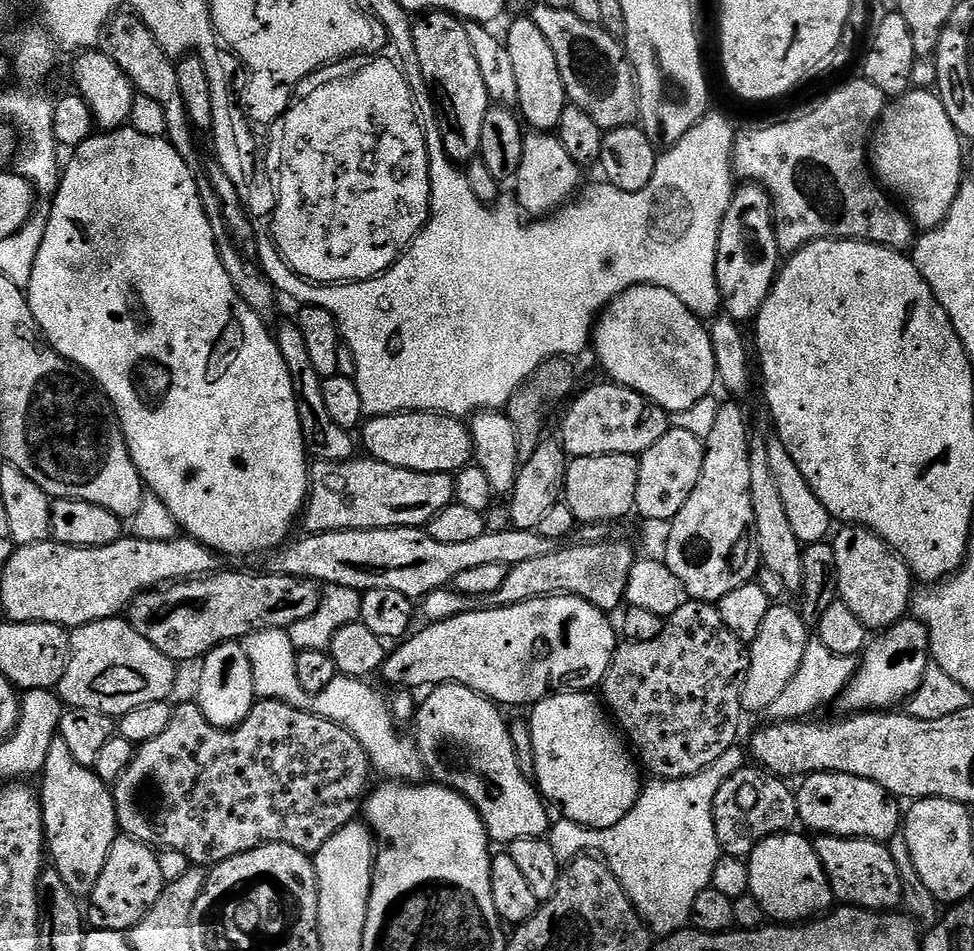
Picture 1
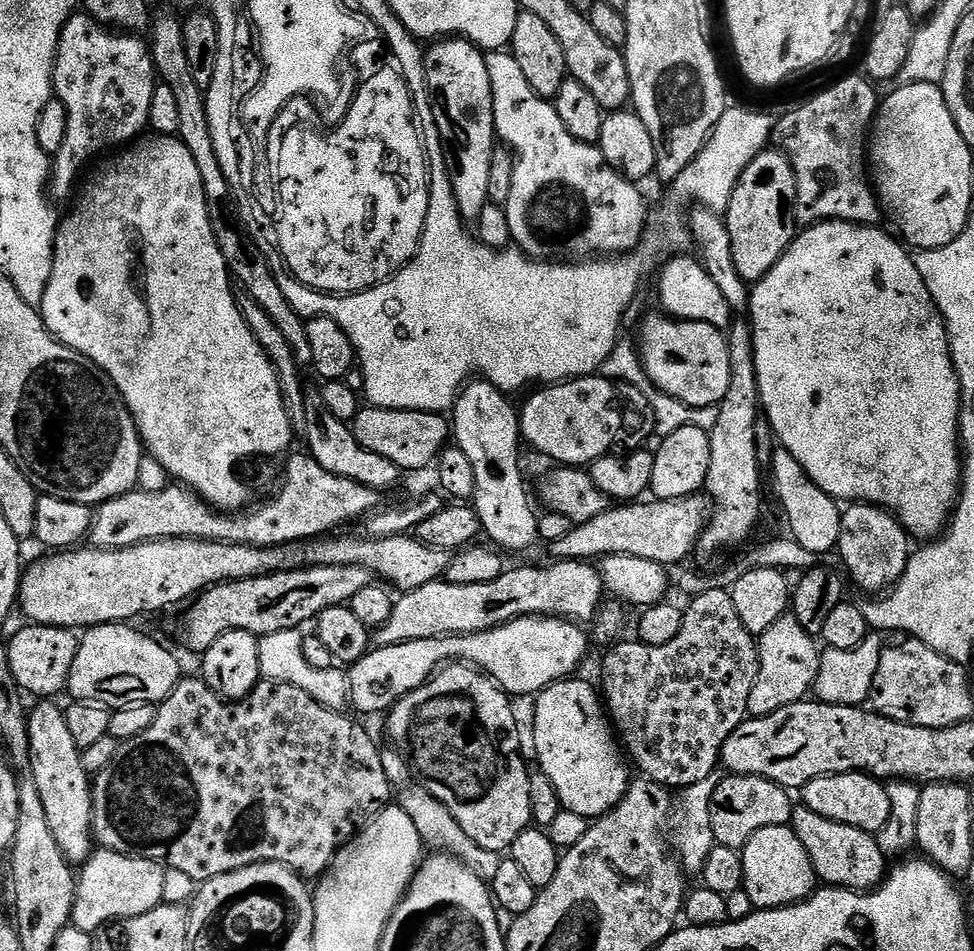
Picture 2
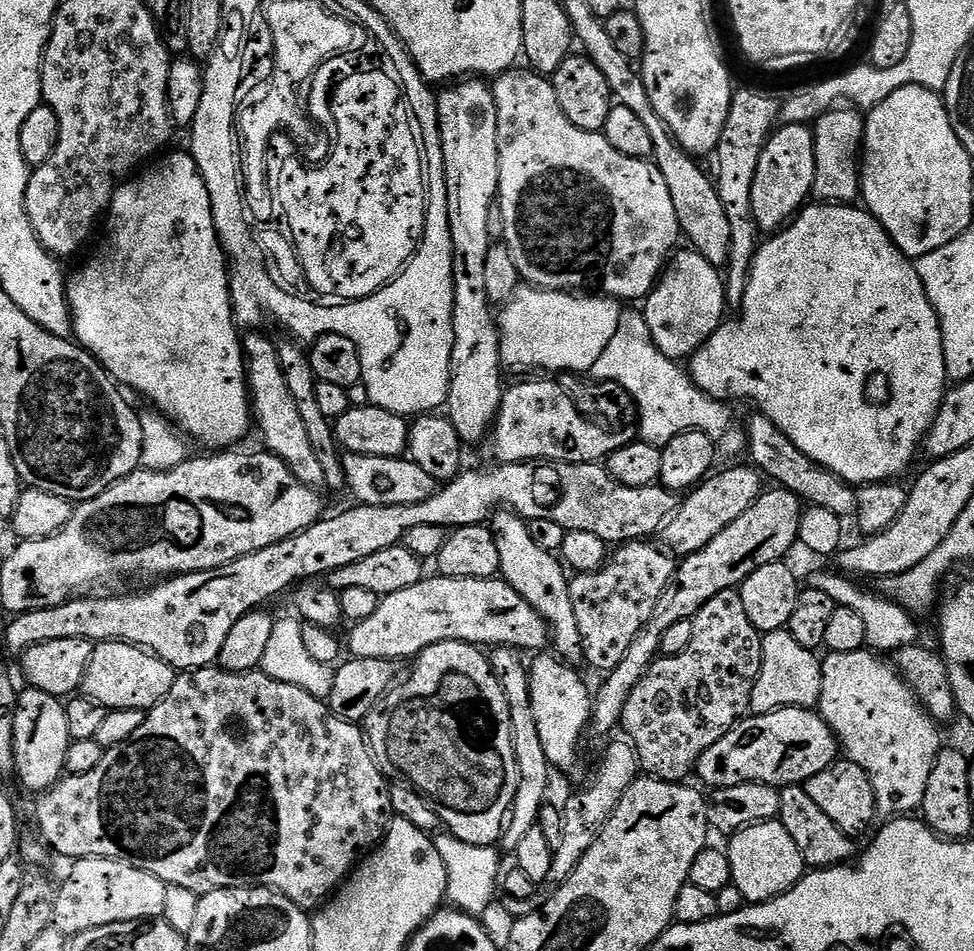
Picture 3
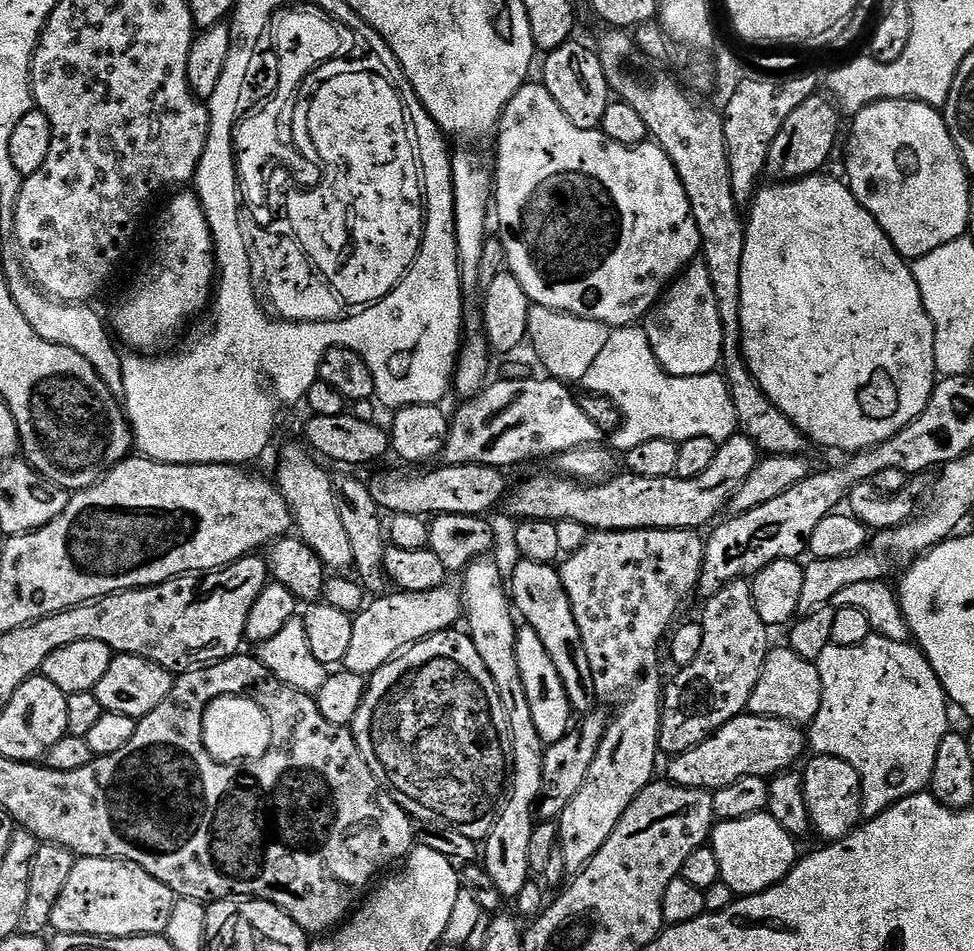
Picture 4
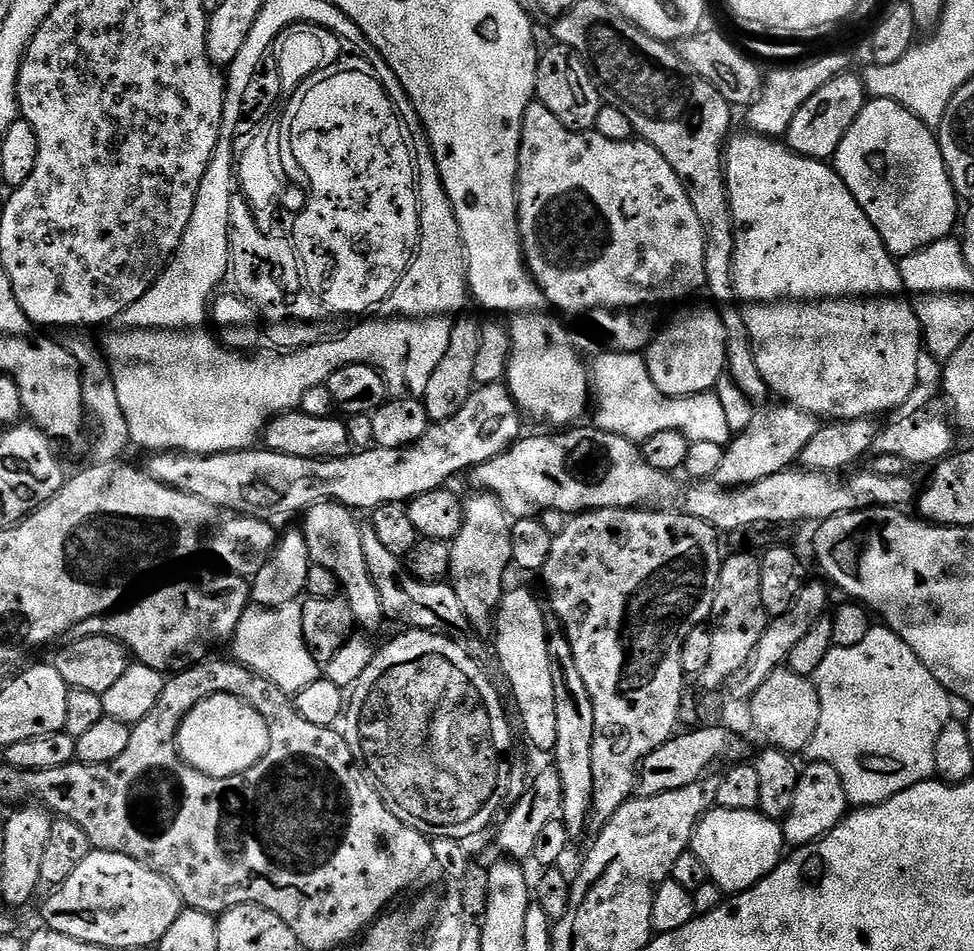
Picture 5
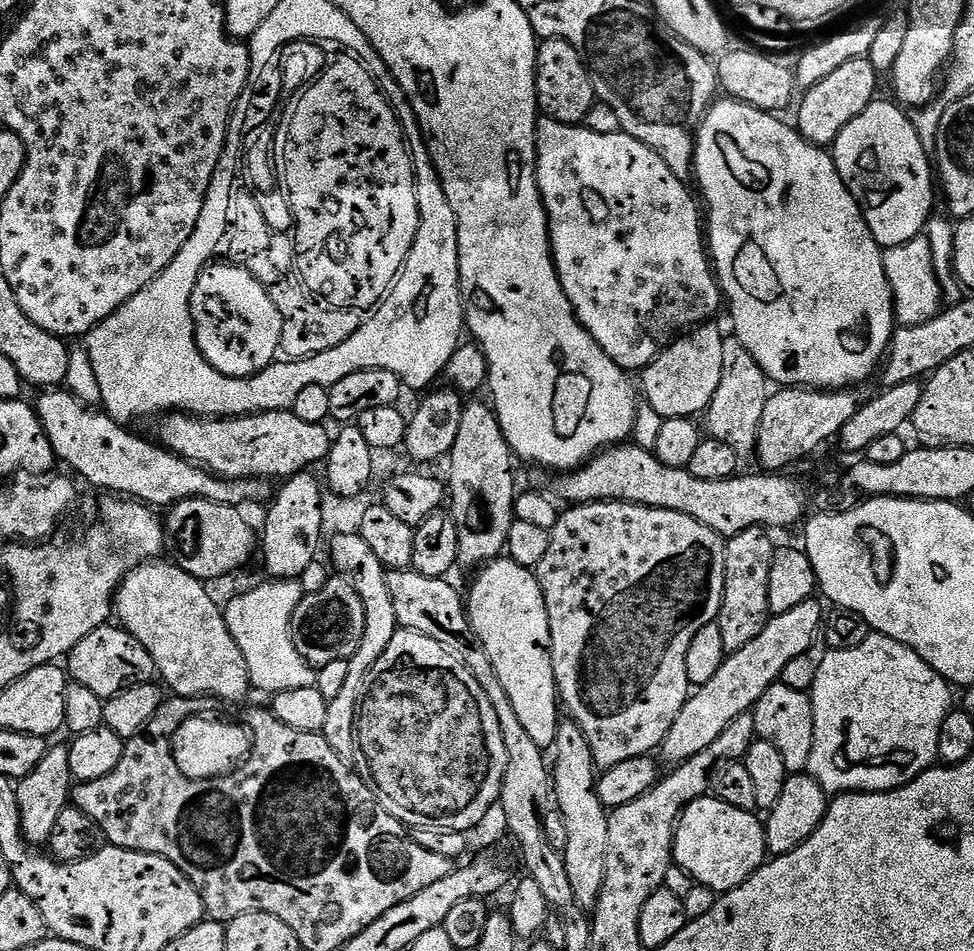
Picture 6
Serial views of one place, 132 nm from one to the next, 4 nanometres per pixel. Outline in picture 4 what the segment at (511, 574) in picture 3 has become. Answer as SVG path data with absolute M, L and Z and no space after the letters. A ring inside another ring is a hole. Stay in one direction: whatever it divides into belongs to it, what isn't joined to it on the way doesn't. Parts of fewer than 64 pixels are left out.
M517 559L515 563L512 576L510 572L510 599L519 619L532 628L538 638L542 638L542 646L546 646L546 654L550 654L562 686L566 686L566 698L570 698L573 713L597 711L598 697L594 674L590 674L590 658L586 658L586 646L582 646L582 634L578 631L578 622L574 622L574 610L562 586L559 571L542 562Z

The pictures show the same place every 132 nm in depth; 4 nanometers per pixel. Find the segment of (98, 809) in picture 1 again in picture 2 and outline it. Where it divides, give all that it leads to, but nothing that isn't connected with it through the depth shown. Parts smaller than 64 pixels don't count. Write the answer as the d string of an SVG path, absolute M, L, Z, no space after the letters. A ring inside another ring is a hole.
M40 702L36 709L27 713L28 737L30 746L28 753L32 759L32 777L38 786L38 794L42 794L42 802L46 809L46 818L50 822L50 830L54 830L54 838L58 842L58 850L73 866L82 866L94 851L92 835L92 785L90 773L82 766L81 749L74 746L74 738L66 726L64 708L56 702Z

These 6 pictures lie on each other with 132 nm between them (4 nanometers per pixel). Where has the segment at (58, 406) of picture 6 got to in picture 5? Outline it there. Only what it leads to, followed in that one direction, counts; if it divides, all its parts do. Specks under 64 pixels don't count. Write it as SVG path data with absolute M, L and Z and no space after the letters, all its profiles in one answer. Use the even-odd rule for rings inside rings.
M503 383L482 384L466 398L466 406L454 418L432 424L428 433L409 448L371 446L333 460L294 458L294 454L278 454L263 446L213 456L157 452L149 455L142 467L156 482L202 498L213 509L225 508L228 514L280 522L283 516L303 513L324 500L345 504L353 510L417 500L422 494L445 487L459 472L467 473L512 447L522 436L520 420L522 413Z

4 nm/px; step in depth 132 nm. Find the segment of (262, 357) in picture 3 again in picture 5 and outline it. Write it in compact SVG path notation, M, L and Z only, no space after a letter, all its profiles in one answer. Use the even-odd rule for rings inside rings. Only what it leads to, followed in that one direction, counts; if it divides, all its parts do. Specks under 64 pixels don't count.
M324 500L310 506L303 513L302 531L306 538L309 561L318 566L326 566L326 570L331 570L340 579L352 617L365 633L373 634L386 624L386 617L382 610L382 598L378 598L378 590L370 578L370 570L366 568L366 554L362 552L361 521L356 521L352 516L355 516L353 509L345 504Z

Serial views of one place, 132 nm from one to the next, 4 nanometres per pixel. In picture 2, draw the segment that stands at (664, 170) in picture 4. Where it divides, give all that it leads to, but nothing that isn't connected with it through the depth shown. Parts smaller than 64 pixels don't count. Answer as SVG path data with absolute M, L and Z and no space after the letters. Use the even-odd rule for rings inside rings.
M489 51L484 61L490 73L496 135L511 149L516 160L506 205L512 244L536 262L584 262L589 258L608 258L633 251L650 220L650 208L644 205L644 196L636 189L639 187L614 171L597 145L582 142L566 130L558 118L555 103L539 96L534 86L530 86L511 51Z

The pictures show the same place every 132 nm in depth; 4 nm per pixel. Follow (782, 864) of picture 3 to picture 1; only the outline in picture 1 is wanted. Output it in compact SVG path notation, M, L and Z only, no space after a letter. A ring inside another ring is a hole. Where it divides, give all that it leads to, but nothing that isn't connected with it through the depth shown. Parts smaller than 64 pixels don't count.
M789 830L766 838L747 857L750 895L758 898L765 917L772 922L804 922L831 909L834 904L832 887L816 853L815 843L807 835L796 834Z

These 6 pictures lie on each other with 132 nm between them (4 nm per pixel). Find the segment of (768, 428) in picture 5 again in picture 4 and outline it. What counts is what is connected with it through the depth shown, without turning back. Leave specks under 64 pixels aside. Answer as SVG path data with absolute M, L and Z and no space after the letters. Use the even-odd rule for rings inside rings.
M735 434L721 443L714 454L714 462L698 478L682 478L667 476L666 478L642 478L631 474L614 474L609 480L601 480L599 484L577 482L568 476L551 474L552 476L536 476L533 480L524 480L516 489L507 493L502 508L510 515L522 520L569 520L582 522L589 530L598 532L621 532L622 530L704 530L717 519L720 511L727 509L732 496L750 478L750 470L754 470L758 459L758 449L750 438L743 434Z

